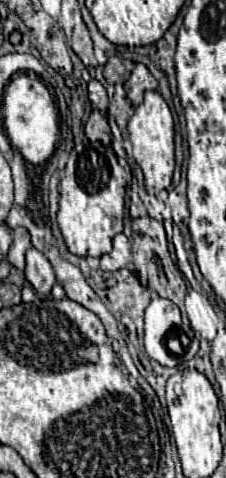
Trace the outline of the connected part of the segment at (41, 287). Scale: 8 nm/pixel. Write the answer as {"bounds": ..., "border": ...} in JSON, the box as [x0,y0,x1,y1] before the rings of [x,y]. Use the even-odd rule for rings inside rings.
{"bounds":[24,247,56,295],"border":[[[30,247],[26,251],[24,273],[26,273],[26,279],[30,281],[30,285],[36,289],[36,293],[50,295],[50,289],[56,283],[54,269],[52,269],[50,261],[38,249],[34,249],[34,247]]]}

